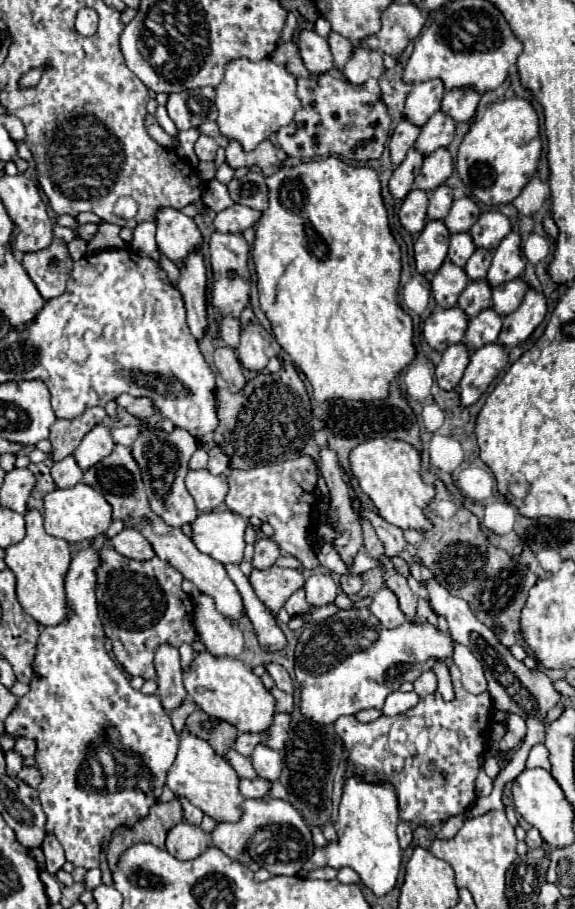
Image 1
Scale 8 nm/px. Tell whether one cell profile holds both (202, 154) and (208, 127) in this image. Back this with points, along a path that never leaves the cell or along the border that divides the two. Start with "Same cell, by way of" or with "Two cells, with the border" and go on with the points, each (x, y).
Two cells, with the border (201, 133), (206, 134), (207, 136), (211, 136), (211, 138), (214, 138), (218, 142), (218, 145), (220, 146)

